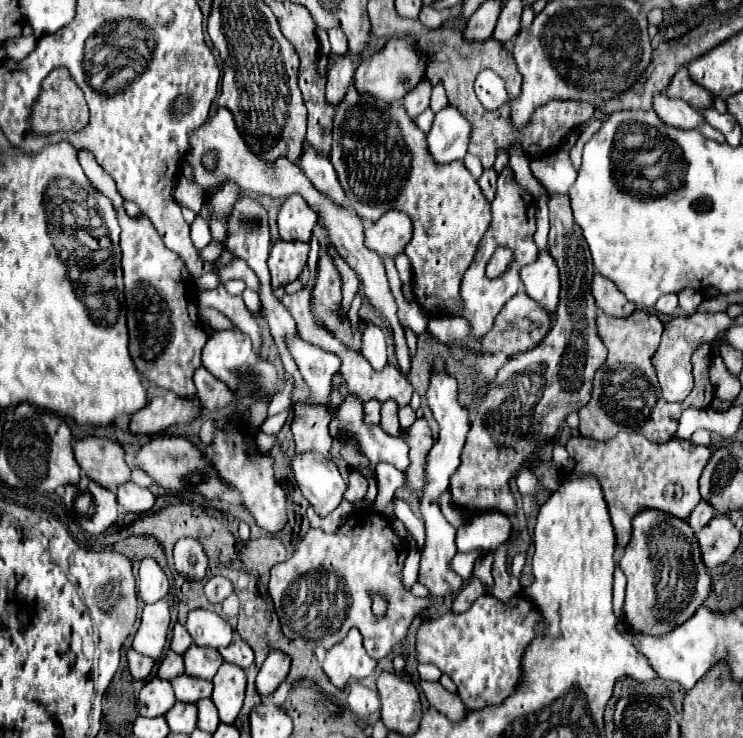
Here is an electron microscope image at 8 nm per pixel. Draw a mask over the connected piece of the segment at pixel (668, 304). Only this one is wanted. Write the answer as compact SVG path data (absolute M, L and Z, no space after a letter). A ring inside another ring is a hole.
M676 294L662 296L662 298L654 304L654 310L660 312L660 314L674 314L676 308L678 308L678 296L676 296Z

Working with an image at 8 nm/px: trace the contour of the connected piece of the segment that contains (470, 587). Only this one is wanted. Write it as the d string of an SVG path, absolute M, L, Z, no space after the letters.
M472 576L472 580L462 588L462 592L456 596L456 600L454 600L454 604L452 604L452 612L456 612L456 614L460 614L460 612L466 612L480 596L484 596L486 594L486 588L484 588L484 584L482 584L482 580L480 578L476 578L476 576Z

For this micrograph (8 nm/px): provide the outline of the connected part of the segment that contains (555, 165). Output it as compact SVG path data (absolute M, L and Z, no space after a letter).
M556 150L544 158L530 160L530 170L548 194L566 194L578 176L568 152L564 150Z

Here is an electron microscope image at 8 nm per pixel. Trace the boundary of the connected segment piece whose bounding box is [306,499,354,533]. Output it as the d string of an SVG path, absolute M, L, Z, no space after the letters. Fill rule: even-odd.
M343 500L340 505L328 516L321 517L316 514L313 507L307 509L307 517L312 528L319 528L326 533L335 532L353 513L353 504Z

